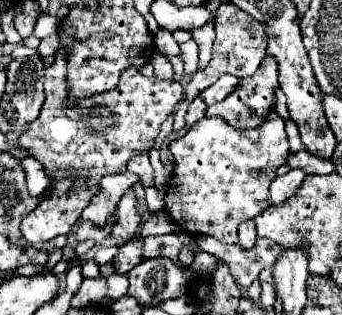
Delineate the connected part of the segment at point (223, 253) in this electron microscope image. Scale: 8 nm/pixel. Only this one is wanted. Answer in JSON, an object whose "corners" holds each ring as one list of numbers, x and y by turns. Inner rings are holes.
{"corners":[[198,235,196,243,202,251,208,251,214,257,226,261,236,283,242,287,250,285,264,267,272,267,274,257,284,249,278,243,260,237,256,239,256,245,252,249,240,249,237,244,220,243,210,235]]}

